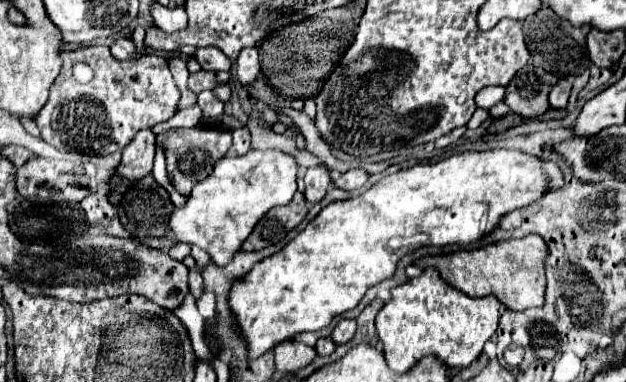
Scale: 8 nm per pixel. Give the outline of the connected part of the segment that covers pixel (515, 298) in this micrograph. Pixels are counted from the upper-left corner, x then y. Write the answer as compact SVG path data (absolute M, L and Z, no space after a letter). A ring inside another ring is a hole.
M528 235L522 239L510 239L502 243L492 243L474 251L454 251L450 255L426 255L418 259L414 265L438 267L442 279L460 289L468 297L486 297L496 295L498 301L510 311L524 311L530 307L544 305L546 291L546 265L544 259L548 255L548 247L540 235Z

